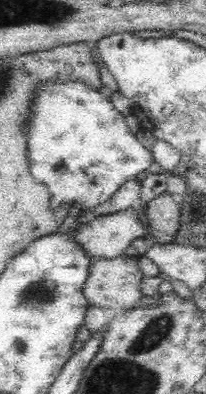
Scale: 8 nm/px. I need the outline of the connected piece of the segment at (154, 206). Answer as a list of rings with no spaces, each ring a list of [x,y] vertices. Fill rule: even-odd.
[[[170,192],[161,193],[158,197],[152,199],[147,203],[147,218],[149,227],[151,228],[151,234],[160,245],[169,244],[174,242],[175,235],[180,231],[180,202]]]

